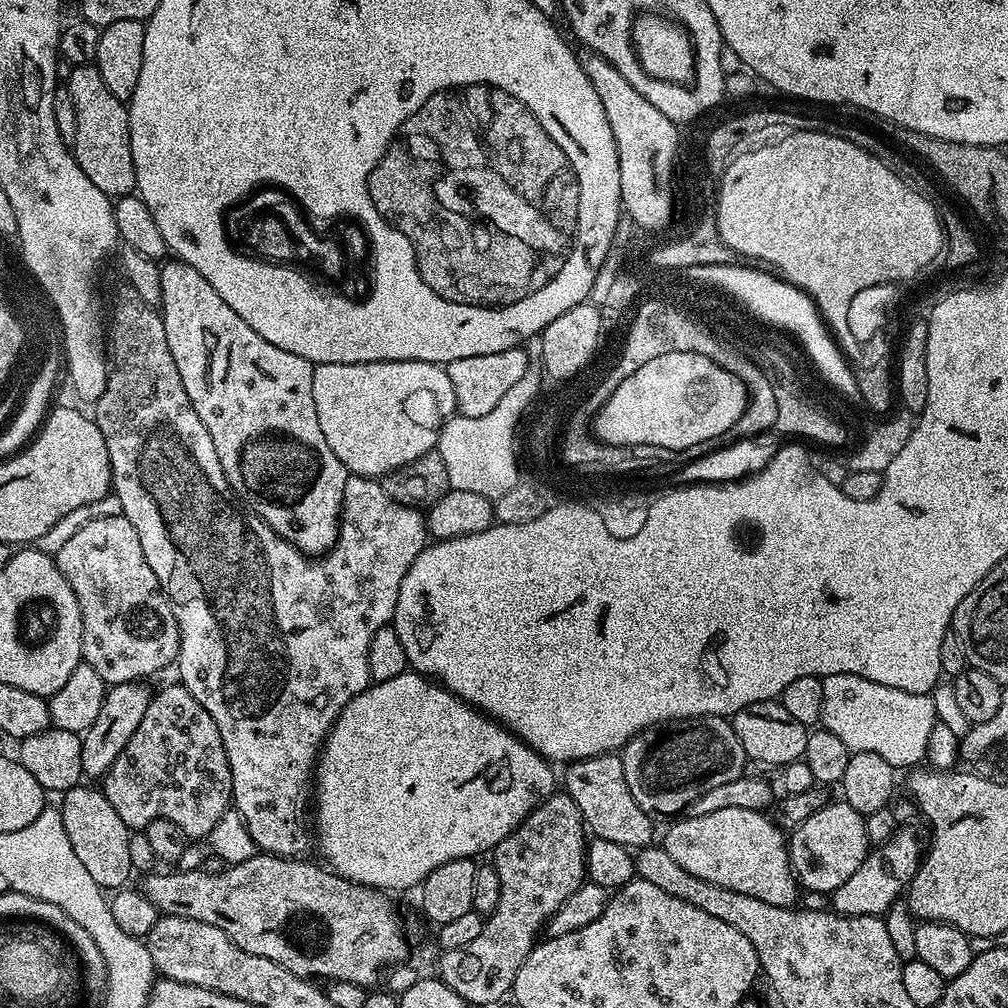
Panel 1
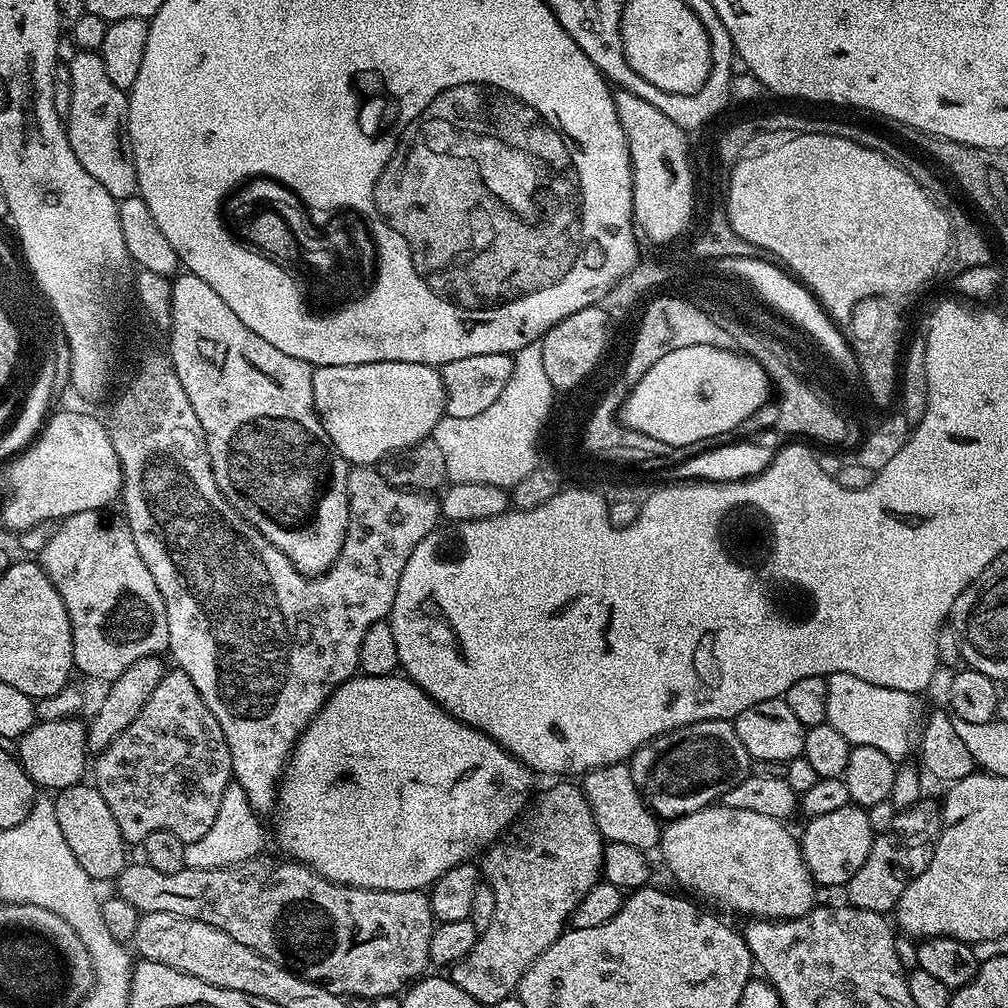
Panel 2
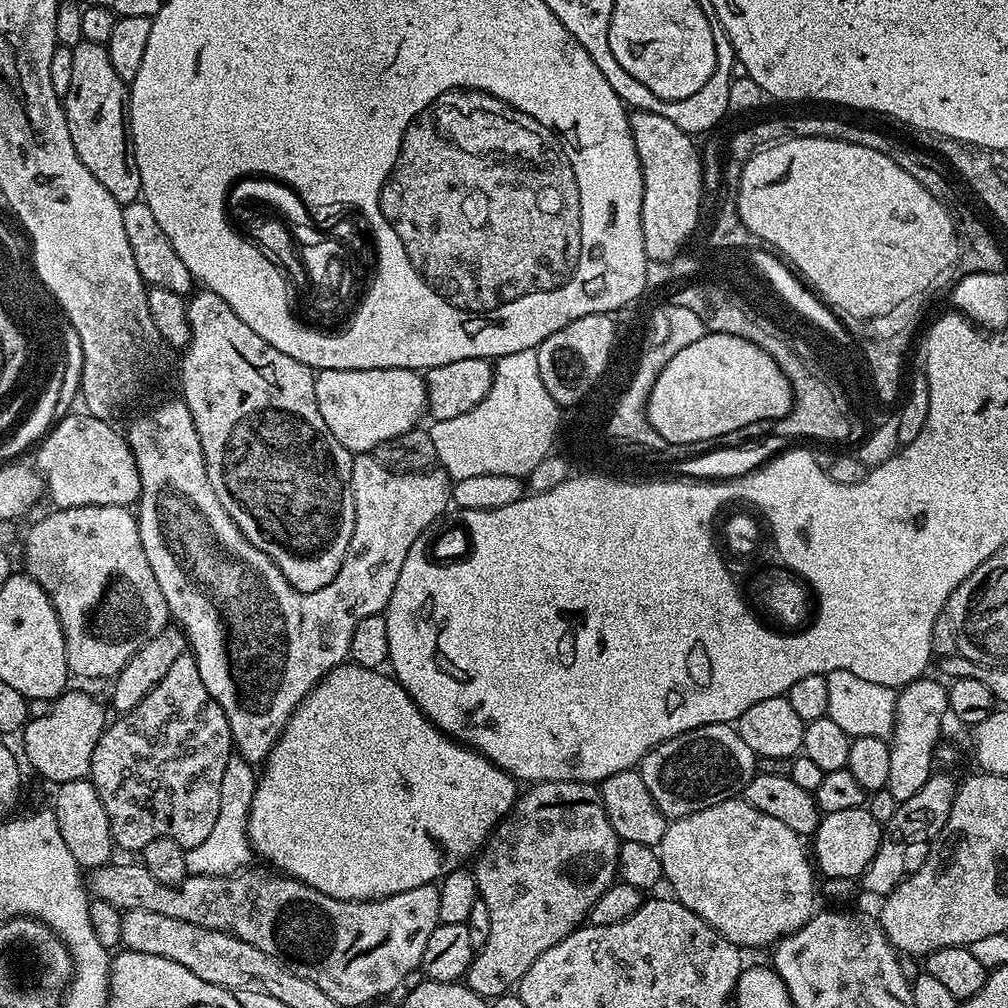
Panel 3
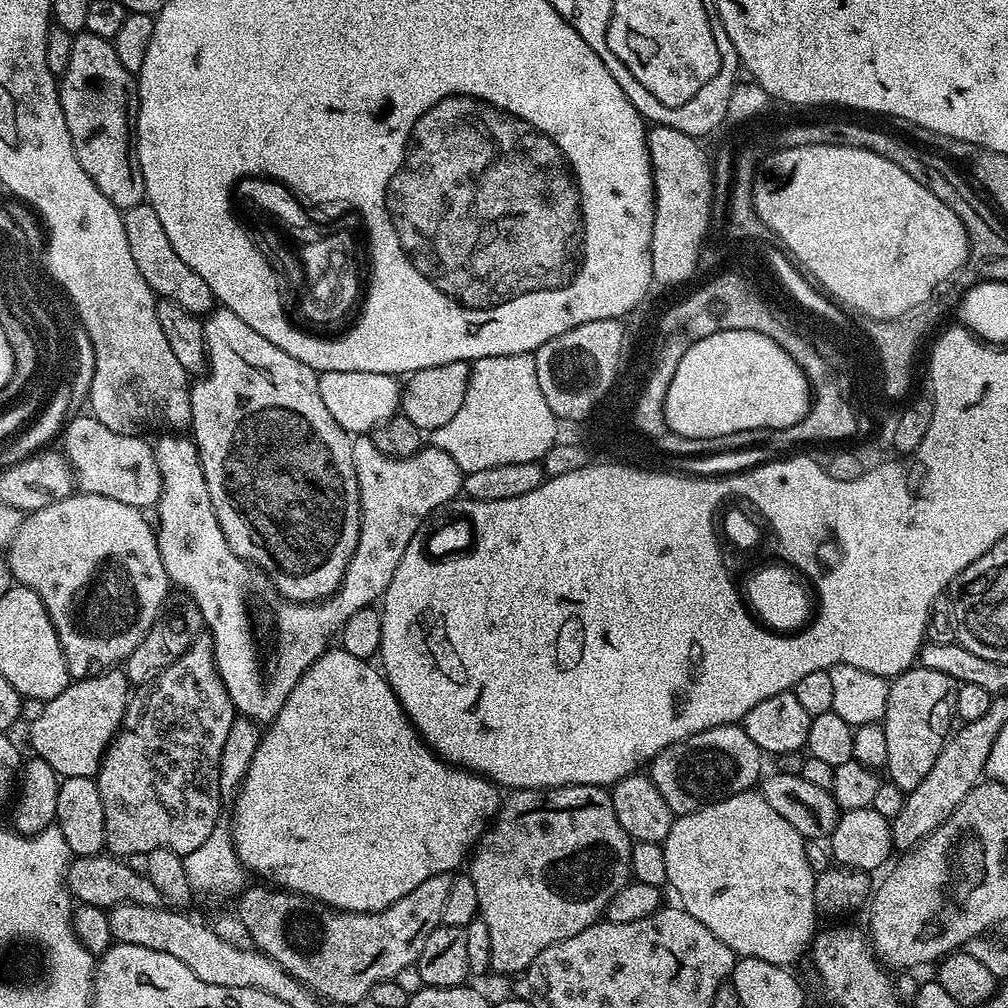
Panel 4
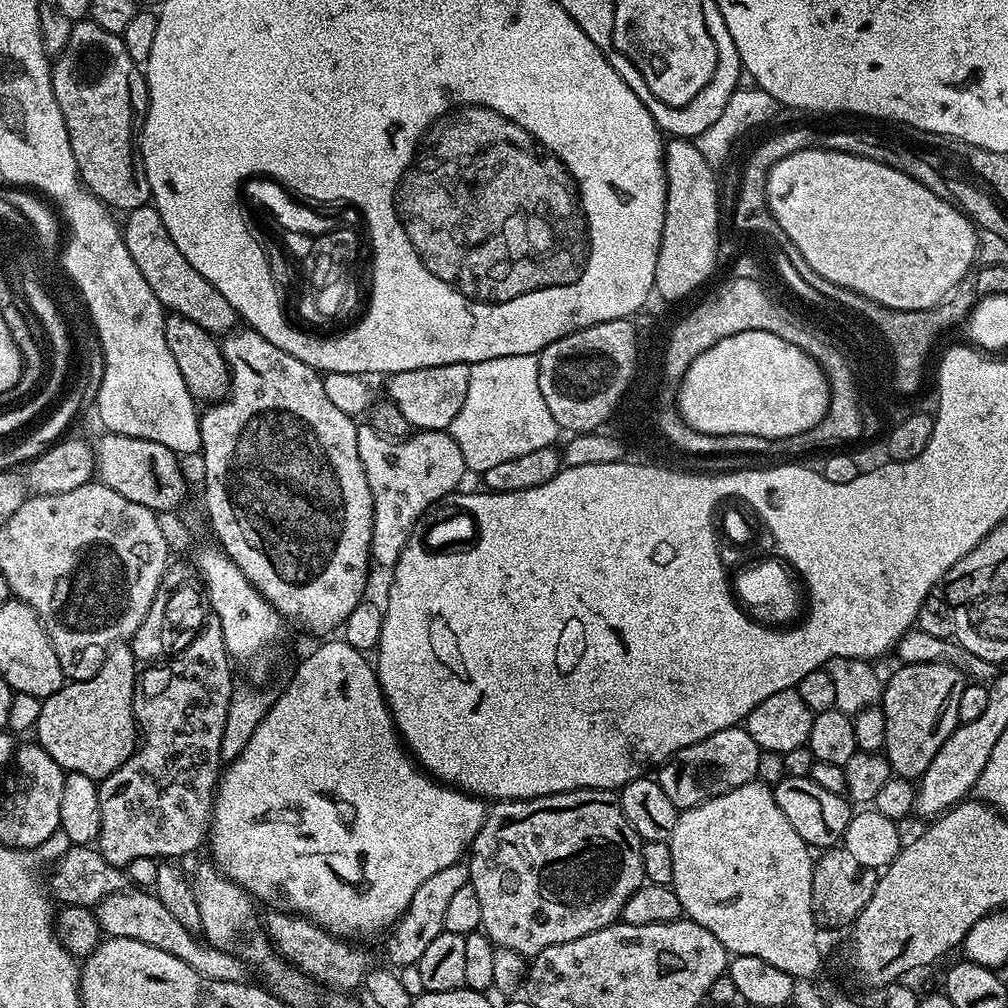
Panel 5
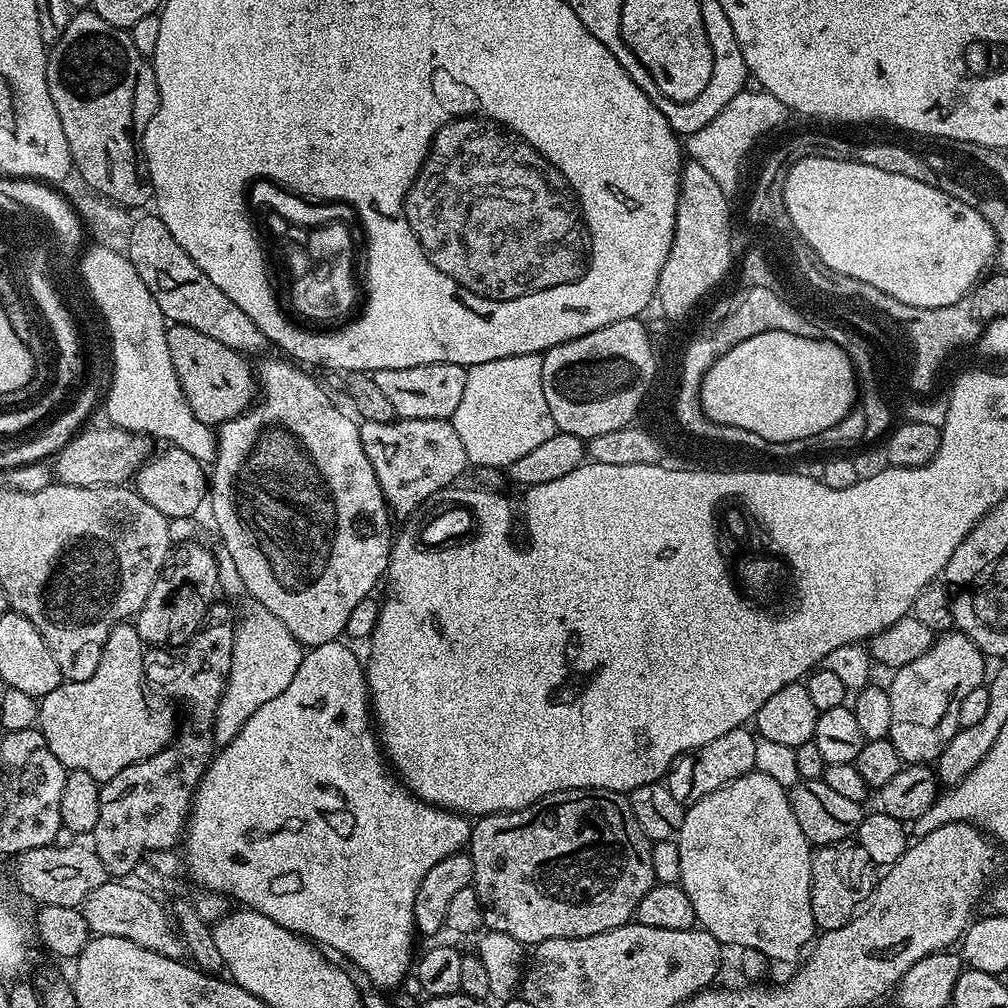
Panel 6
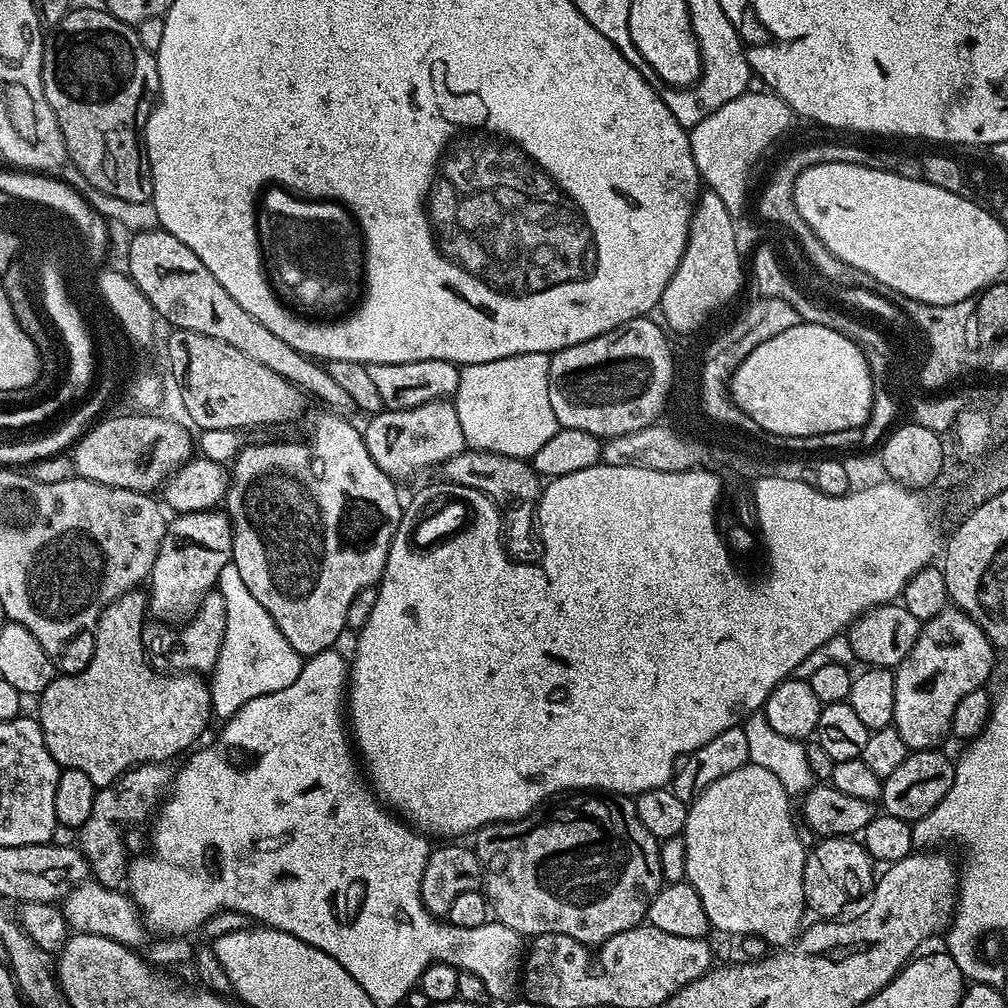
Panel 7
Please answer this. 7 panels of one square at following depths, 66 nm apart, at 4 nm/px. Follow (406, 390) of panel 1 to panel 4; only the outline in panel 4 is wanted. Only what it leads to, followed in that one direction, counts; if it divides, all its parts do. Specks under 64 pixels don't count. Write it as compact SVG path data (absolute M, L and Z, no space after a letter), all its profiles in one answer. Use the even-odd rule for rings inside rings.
M334 370L319 373L318 394L330 410L330 418L349 434L368 434L380 424L386 424L397 415L402 404L402 384L396 376L381 372L347 372Z

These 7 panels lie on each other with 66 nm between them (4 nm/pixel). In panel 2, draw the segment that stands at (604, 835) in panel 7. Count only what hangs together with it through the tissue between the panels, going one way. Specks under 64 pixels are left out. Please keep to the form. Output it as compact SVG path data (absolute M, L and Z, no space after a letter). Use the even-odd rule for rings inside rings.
M572 782L553 784L556 785L529 803L482 856L483 883L494 890L494 918L490 926L477 935L476 945L470 954L450 968L451 980L482 1006L502 1002L502 998L513 995L519 989L528 967L564 933L578 902L582 902L582 898L586 898L586 894L590 894L590 890L602 880L606 841L584 797L583 787L576 785L575 788Z

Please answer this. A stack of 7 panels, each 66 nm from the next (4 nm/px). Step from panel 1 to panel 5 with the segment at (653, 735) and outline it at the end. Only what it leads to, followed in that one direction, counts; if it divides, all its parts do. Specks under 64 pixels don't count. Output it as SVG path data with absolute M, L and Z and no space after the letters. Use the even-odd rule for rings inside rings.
M747 727L718 730L718 734L710 734L710 738L702 738L702 742L694 742L694 746L686 746L665 760L659 765L658 779L662 790L666 790L666 798L678 810L693 808L710 798L738 790L738 786L753 783L758 776L761 755L762 750L750 738Z

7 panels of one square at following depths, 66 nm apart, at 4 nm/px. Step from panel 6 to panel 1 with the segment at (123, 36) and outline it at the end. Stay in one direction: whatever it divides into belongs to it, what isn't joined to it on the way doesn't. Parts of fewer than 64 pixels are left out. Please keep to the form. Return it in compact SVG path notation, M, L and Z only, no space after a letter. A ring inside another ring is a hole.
M82 64L71 69L66 80L70 98L74 98L74 114L78 114L78 134L70 141L76 165L110 198L131 196L136 192L136 167L130 146L128 109L125 101L114 98L102 82L102 74L92 64Z

